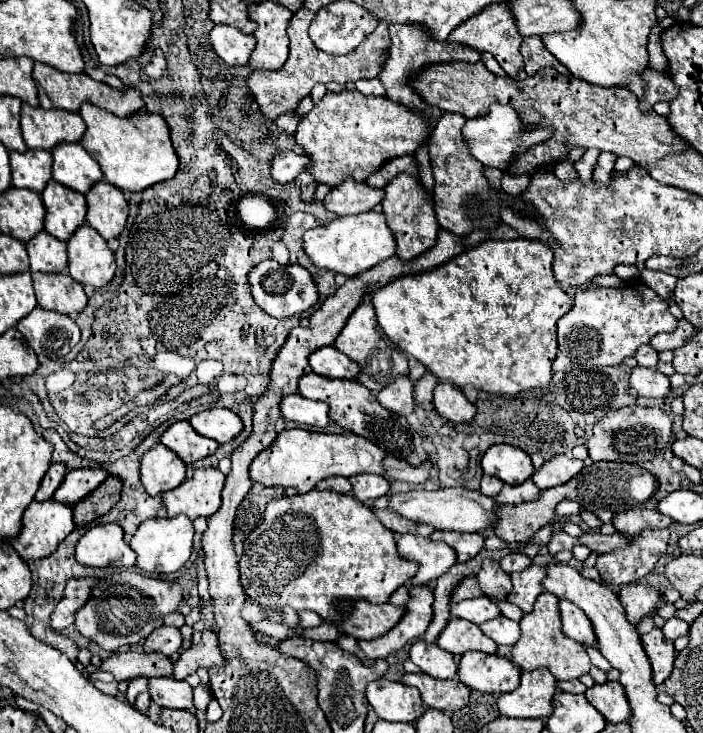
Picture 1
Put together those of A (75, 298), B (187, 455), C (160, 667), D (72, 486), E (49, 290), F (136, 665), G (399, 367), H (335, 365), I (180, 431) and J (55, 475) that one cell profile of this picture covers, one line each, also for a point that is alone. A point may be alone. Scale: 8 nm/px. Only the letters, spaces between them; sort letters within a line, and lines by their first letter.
A E
B I
C F
D
G
H
J

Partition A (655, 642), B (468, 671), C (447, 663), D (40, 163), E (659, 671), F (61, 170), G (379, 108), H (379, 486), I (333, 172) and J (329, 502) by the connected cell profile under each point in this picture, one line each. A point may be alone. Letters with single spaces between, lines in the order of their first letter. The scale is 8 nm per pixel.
A E
B
C
D
F
G I
H
J

